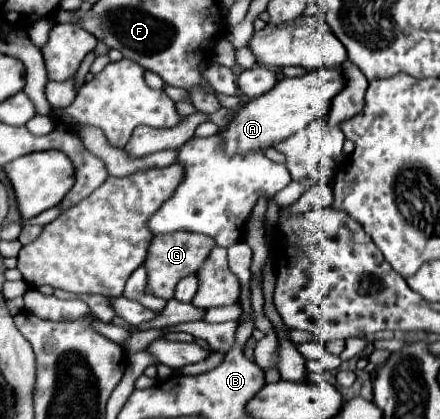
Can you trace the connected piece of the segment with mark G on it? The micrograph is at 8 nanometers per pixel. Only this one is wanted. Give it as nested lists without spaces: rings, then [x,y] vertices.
[[[177,231],[177,233],[155,235],[147,247],[147,259],[143,263],[143,267],[147,269],[147,293],[161,299],[171,299],[175,293],[175,285],[183,277],[195,275],[205,263],[205,257],[209,257],[213,247],[215,241],[211,241],[211,237],[205,237],[201,233]]]

